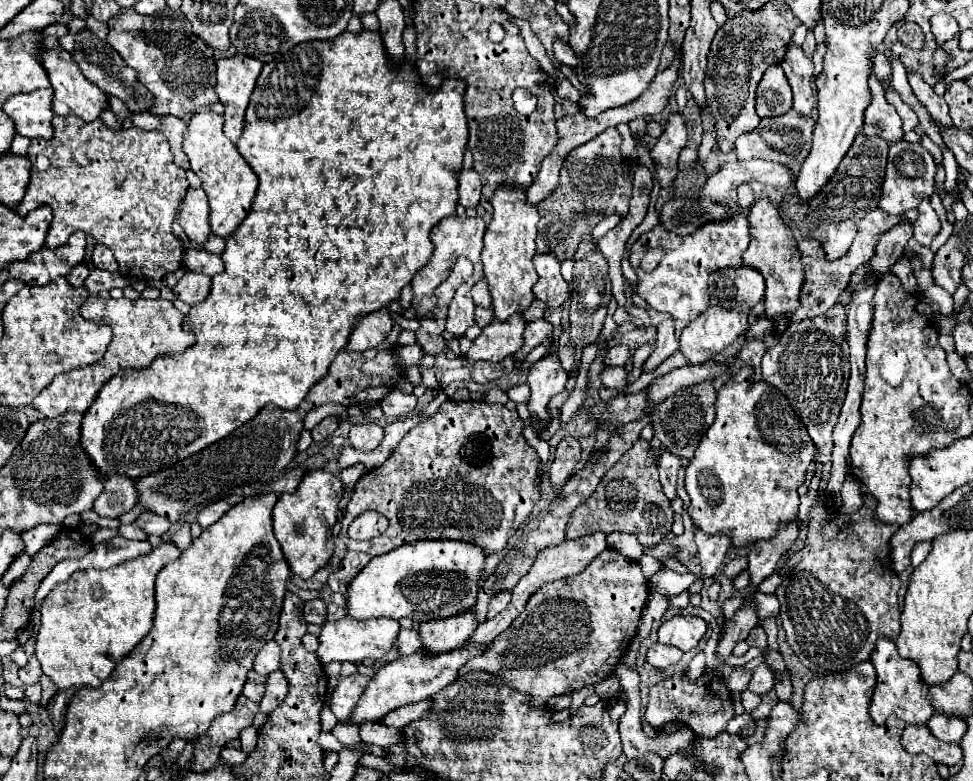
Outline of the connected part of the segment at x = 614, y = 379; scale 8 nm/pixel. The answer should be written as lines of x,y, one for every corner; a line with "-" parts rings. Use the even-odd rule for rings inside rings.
606,367
602,373
600,373
600,381
604,387
608,389
616,389
618,393
624,395
626,387
628,387
628,381
626,381
626,369
624,367

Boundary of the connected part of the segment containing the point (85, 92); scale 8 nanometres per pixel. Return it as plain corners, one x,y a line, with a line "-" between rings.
42,49
38,53
38,59
44,65
48,79
50,79
50,85
52,85
52,91
54,91
52,111
56,115
76,115
76,117
82,117
84,121
94,121
96,117
102,115
102,111
108,107
106,93
100,87
86,81
86,77
80,73
78,65
72,61
72,55
68,51
64,51
64,49

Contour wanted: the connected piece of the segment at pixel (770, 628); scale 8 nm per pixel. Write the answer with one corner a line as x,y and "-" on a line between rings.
770,617
760,622
761,627
765,629
765,633
768,636
767,638
768,647
772,650
779,649
777,643
778,626
774,621
776,621
776,618

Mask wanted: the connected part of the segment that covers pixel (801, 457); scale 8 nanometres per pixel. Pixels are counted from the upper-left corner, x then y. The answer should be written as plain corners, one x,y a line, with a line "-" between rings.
742,365
720,389
716,399
716,421
700,439
700,445
686,465
686,493
690,497
688,513
704,533
728,533
734,547
744,547
758,539
770,539
780,523
798,515
798,485
804,481
808,465
814,461
816,447
804,429
804,423
790,407
788,399
766,381
752,379
752,365

